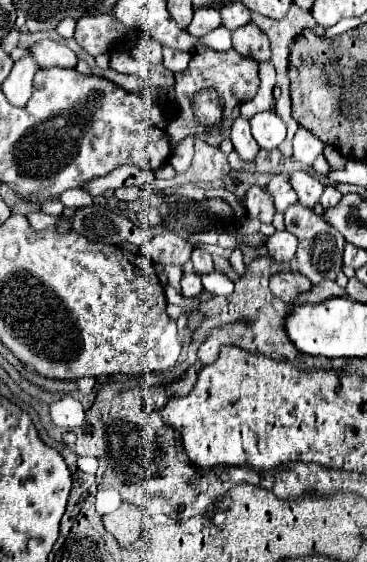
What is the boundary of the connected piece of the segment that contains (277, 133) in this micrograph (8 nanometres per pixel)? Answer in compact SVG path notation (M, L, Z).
M258 112L250 118L252 134L260 148L274 150L280 146L280 142L286 138L286 124L276 112Z

